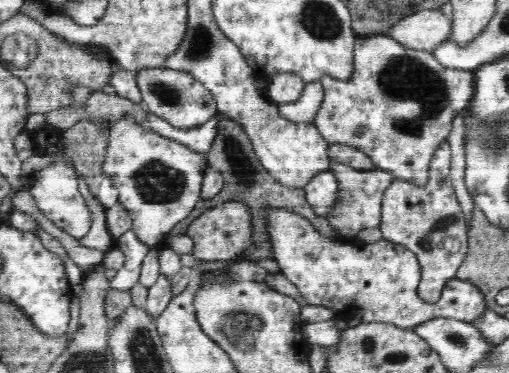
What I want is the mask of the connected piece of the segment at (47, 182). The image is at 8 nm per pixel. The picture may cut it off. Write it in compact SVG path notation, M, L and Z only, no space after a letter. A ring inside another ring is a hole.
M63 162L53 164L37 174L30 176L29 193L37 203L37 208L49 218L55 227L60 228L73 236L83 238L93 222L93 214L89 213L89 207L85 205L85 198L79 193L77 175L71 166L65 166Z

